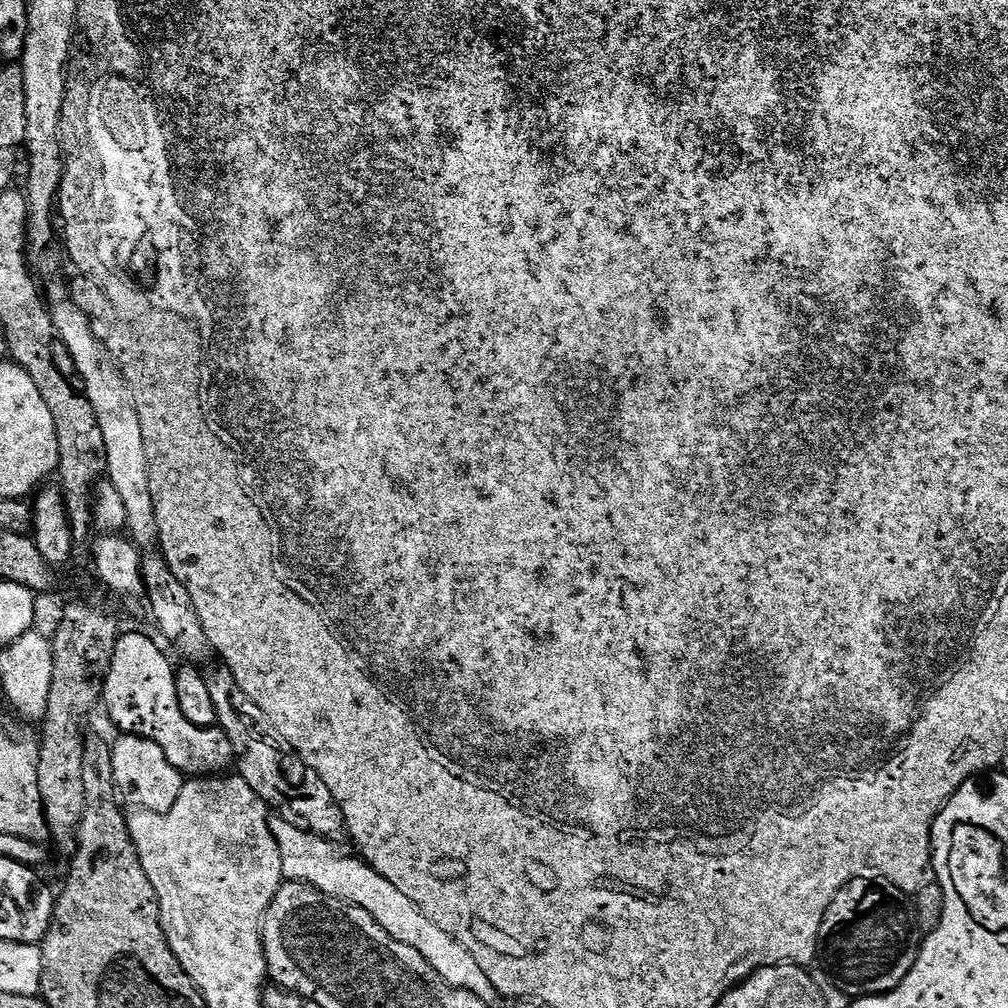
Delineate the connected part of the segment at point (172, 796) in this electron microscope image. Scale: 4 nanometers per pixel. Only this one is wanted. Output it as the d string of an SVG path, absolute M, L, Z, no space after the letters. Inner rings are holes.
M127 734L112 744L114 762L114 782L116 791L125 801L132 803L133 809L145 808L151 812L168 812L178 802L178 794L186 783L185 777L162 754L162 746L141 736Z

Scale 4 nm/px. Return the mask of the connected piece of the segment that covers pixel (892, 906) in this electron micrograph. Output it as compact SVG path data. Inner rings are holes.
M859 876L838 890L834 902L830 902L826 910L826 918L820 927L818 960L824 963L823 971L850 998L878 996L882 992L891 992L902 983L914 966L921 943L922 936L916 927L914 908L906 893L879 876Z

